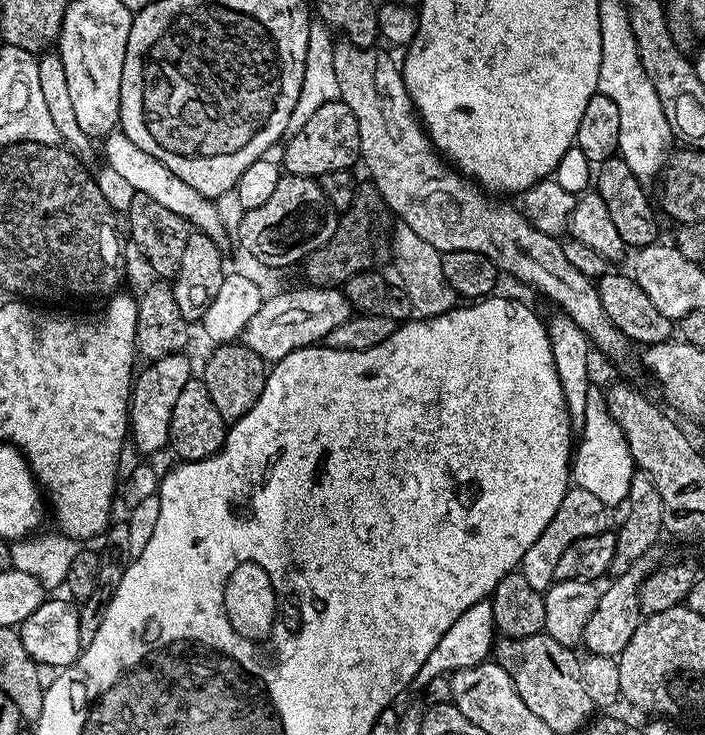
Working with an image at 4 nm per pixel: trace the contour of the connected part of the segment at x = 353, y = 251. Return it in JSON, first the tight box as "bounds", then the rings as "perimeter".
{"bounds":[302,182,394,288],"perimeter":[[[371,182],[357,183],[353,204],[345,212],[339,213],[334,234],[330,242],[318,246],[302,261],[304,276],[313,288],[340,288],[354,274],[377,267],[379,260],[387,261],[390,256],[390,233],[394,227],[394,217],[382,194]]]}

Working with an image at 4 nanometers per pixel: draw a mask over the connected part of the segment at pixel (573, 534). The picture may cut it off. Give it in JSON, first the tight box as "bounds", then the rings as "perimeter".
{"bounds":[518,486,610,592],"perimeter":[[[575,486],[569,487],[568,493],[562,498],[562,506],[558,506],[558,514],[550,518],[550,526],[546,526],[546,530],[538,534],[538,542],[534,542],[534,546],[530,546],[530,550],[526,550],[522,558],[518,571],[524,575],[526,582],[530,582],[534,590],[547,592],[556,580],[558,558],[562,558],[566,546],[570,546],[570,542],[578,542],[578,538],[609,531],[608,512],[610,512],[609,505],[594,498],[590,490],[582,490]]]}

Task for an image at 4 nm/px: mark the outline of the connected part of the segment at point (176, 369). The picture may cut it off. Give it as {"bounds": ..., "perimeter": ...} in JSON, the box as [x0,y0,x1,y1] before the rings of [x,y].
{"bounds":[128,354,193,454],"perimeter":[[[177,354],[151,361],[148,368],[141,367],[132,386],[132,403],[128,406],[130,440],[140,454],[156,452],[159,448],[167,449],[170,441],[170,414],[174,410],[178,394],[188,380],[193,379],[192,364],[187,355]]]}

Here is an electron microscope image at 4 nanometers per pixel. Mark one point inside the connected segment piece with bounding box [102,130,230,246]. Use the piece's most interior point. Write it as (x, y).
(146, 175)

